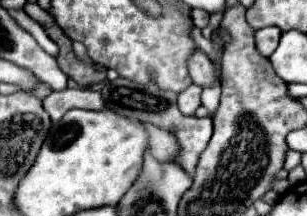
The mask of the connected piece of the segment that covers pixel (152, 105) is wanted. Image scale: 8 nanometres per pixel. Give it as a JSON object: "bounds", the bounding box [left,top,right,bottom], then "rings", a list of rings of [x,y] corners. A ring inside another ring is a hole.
{"bounds":[101,78,213,176],"rings":[[[117,78],[113,82],[105,82],[103,84],[101,96],[103,96],[103,102],[105,102],[105,106],[109,110],[119,112],[119,114],[129,116],[129,118],[135,118],[135,120],[141,120],[141,122],[151,122],[157,128],[163,128],[163,130],[171,132],[177,138],[177,142],[179,142],[179,154],[175,158],[171,158],[169,162],[179,164],[189,176],[193,176],[197,160],[199,160],[199,154],[205,150],[205,146],[209,144],[211,134],[213,134],[211,118],[183,116],[179,112],[179,108],[177,108],[177,94],[175,92],[167,92],[167,90],[159,90],[153,82],[143,86],[143,84],[135,84],[131,80],[125,80],[125,78]]]}

